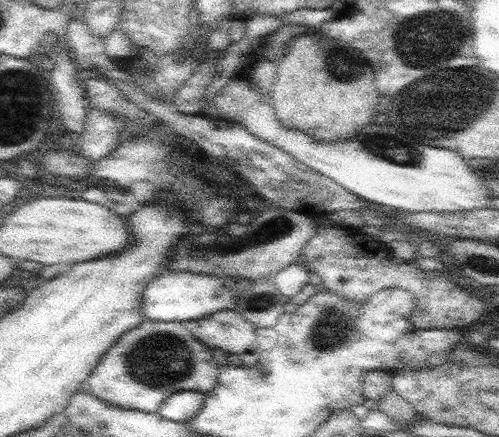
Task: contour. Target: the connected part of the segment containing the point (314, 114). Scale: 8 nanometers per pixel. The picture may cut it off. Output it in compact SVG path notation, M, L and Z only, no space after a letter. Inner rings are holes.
M315 31L303 33L291 41L275 71L271 103L275 119L283 129L307 133L311 139L323 143L347 141L379 115L375 75L361 51L339 39L317 35Z

